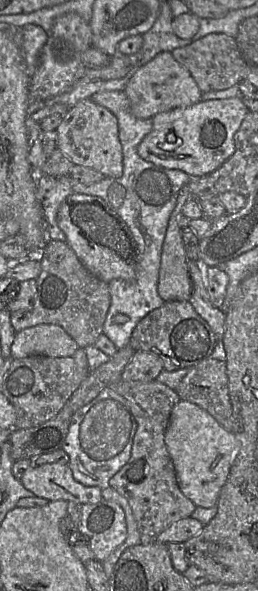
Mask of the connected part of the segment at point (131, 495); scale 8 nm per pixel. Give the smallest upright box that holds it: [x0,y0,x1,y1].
[109,379,197,545]

